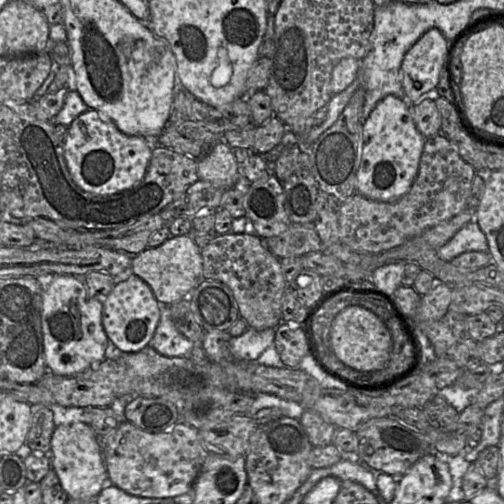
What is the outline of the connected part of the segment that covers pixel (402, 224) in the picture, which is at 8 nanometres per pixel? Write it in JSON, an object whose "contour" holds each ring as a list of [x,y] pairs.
{"contour":[[[440,133],[428,138],[416,179],[408,193],[399,200],[381,202],[356,193],[341,203],[339,241],[356,252],[371,254],[403,245],[465,209],[475,174],[475,169],[461,158],[447,136]]]}

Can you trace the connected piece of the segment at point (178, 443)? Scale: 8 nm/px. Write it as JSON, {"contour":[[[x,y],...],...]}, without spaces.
{"contour":[[[125,420],[99,438],[109,482],[139,497],[167,498],[190,492],[209,454],[202,445],[198,430],[183,422],[177,422],[163,432],[149,433]]]}

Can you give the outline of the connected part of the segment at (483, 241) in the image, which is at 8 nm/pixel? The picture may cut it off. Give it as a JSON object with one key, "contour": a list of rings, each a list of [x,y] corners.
{"contour":[[[477,222],[465,224],[445,245],[437,249],[437,255],[451,262],[462,253],[470,251],[488,252],[488,242]]]}

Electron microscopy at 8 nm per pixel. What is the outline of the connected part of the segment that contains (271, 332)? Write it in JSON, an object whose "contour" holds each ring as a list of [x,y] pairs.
{"contour":[[[249,327],[242,335],[231,337],[229,352],[236,361],[256,361],[274,342],[275,328],[256,330]]]}

